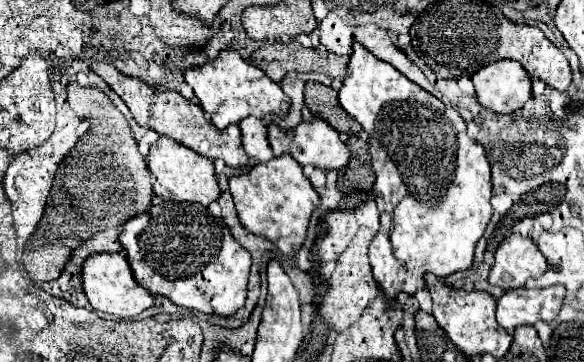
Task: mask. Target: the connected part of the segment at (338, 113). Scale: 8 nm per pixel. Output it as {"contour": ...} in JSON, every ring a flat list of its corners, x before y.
{"contour":[[306,83,306,107,314,117,324,119,330,127,334,127,340,135,356,135,362,131,360,123,352,119,338,101,338,91,322,83]]}

